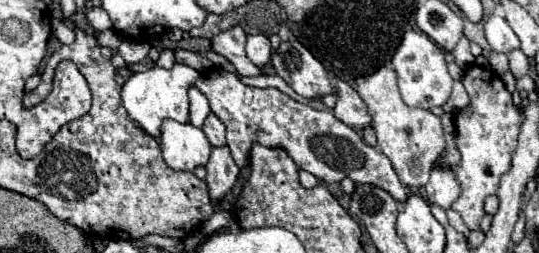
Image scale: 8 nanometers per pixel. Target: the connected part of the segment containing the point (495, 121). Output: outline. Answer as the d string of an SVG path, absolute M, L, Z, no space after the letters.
M472 66L466 76L462 78L466 92L470 94L470 106L466 106L462 116L454 116L456 124L456 144L462 154L462 162L456 166L456 176L462 184L462 196L452 204L452 210L456 210L464 224L470 230L480 228L480 220L486 214L484 212L484 200L498 192L498 184L502 174L510 170L512 154L516 148L518 132L522 114L514 108L512 94L506 90L504 82L482 66Z

